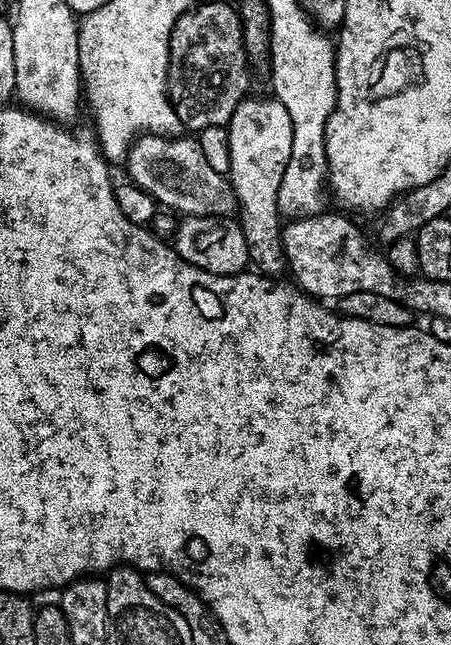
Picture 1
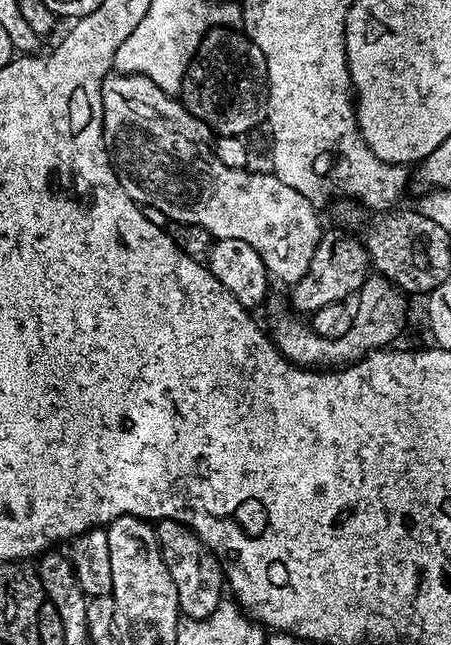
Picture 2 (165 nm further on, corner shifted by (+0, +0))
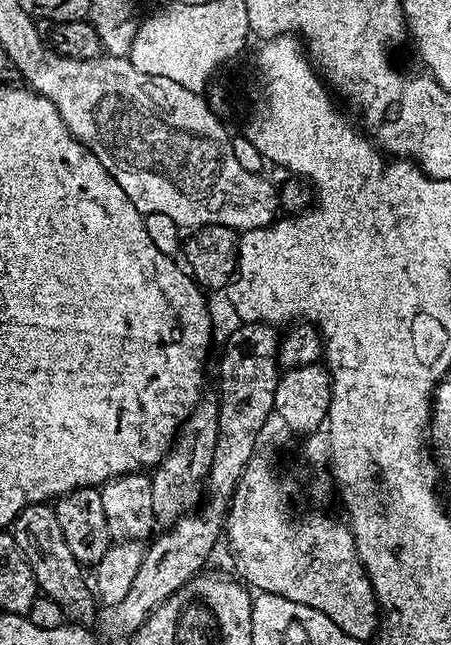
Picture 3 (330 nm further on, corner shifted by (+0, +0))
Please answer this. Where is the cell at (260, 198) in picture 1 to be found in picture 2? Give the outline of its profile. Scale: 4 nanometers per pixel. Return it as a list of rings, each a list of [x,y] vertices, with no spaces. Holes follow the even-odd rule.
[[[372,274],[364,281],[364,287],[358,293],[360,309],[355,309],[352,328],[342,338],[322,338],[307,323],[292,320],[294,309],[287,299],[284,300],[275,294],[269,295],[266,300],[268,308],[268,324],[272,342],[277,350],[297,364],[299,368],[309,370],[335,370],[346,364],[357,364],[363,357],[382,348],[387,348],[400,336],[404,323],[408,320],[408,300],[403,288],[399,288],[392,280],[382,275]]]

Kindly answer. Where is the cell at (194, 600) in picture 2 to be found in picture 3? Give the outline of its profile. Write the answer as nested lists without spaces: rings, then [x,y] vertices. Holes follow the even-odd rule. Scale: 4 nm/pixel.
[[[205,395],[181,423],[172,447],[168,449],[168,455],[155,465],[150,476],[153,486],[153,514],[161,525],[162,523],[164,526],[171,525],[181,516],[191,513],[201,503],[202,482],[207,481],[214,458],[219,413],[219,399],[215,395]]]

